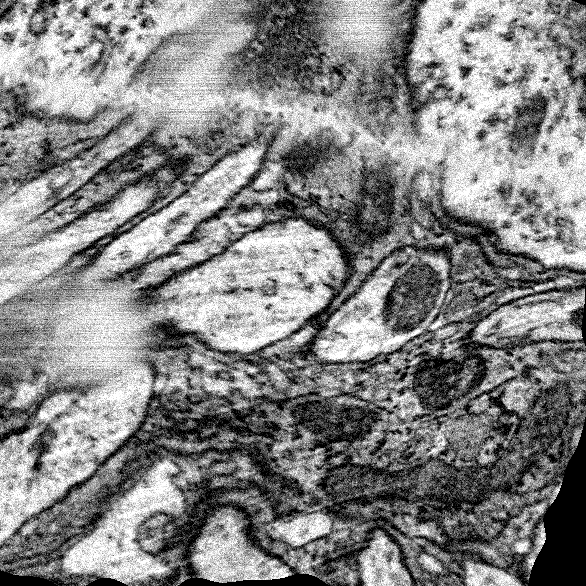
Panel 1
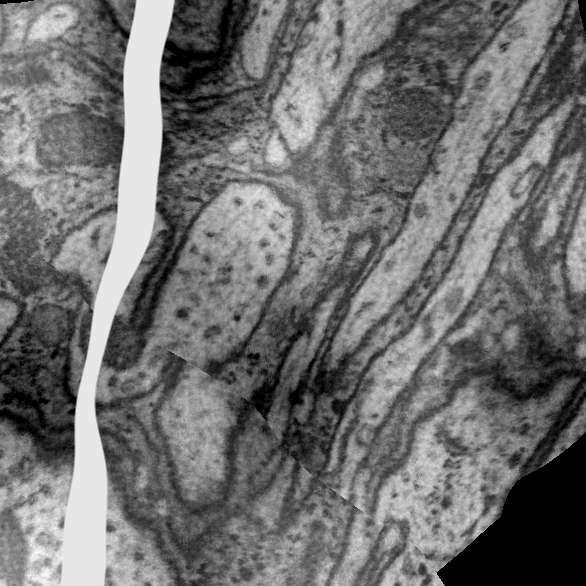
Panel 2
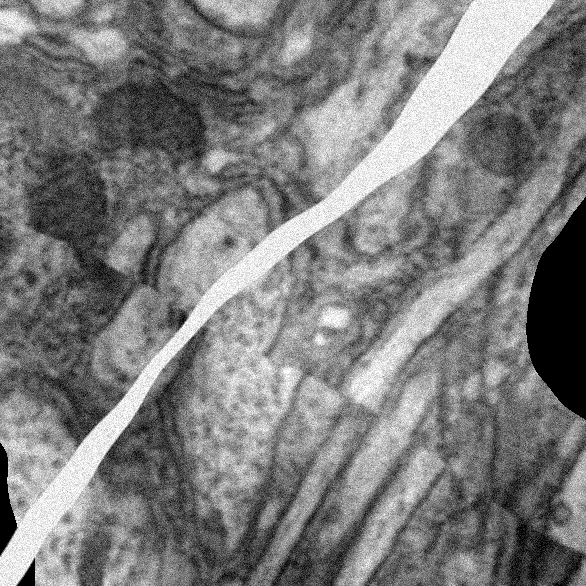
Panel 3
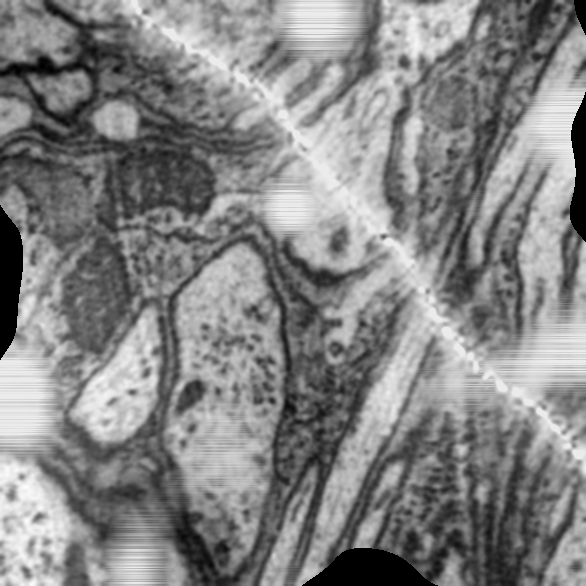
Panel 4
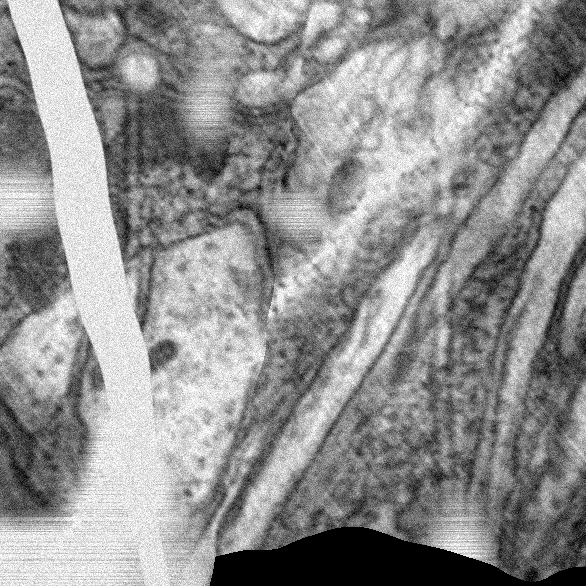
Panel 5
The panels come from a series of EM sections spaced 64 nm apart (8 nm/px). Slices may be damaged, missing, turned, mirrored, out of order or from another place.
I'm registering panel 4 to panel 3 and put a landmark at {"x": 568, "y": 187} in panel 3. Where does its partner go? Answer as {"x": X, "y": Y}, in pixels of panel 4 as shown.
{"x": 512, "y": 128}

